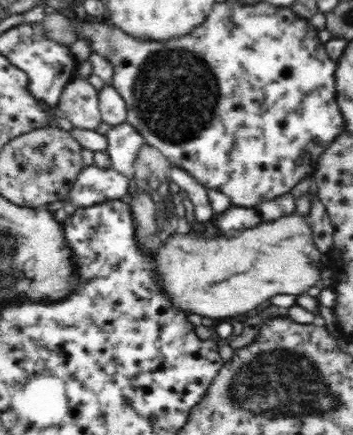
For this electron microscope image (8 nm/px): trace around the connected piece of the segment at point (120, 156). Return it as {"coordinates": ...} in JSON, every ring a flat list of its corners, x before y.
{"coordinates":[[126,121,112,126,104,135,107,140,105,151,111,160,111,168,133,180,134,161,144,144,143,136]]}

